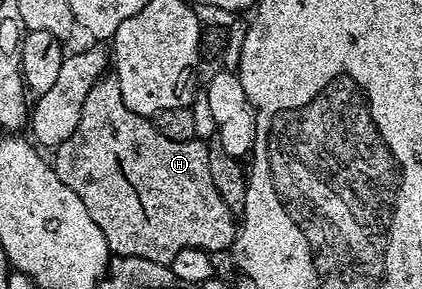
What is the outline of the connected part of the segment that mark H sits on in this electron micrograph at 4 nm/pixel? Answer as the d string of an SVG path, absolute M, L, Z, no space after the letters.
M105 74L88 91L75 132L55 148L52 153L54 156L51 156L51 163L59 182L63 182L63 186L67 186L67 190L75 190L75 194L79 194L83 206L87 206L87 214L91 214L95 226L99 226L99 230L103 230L103 238L107 238L107 246L110 250L116 249L120 240L134 240L135 243L141 244L138 248L132 249L131 255L135 258L147 258L151 262L168 265L175 258L175 254L179 254L179 250L201 248L204 252L210 253L224 248L232 249L233 242L237 238L239 224L235 219L235 214L226 206L223 198L219 198L219 190L215 190L215 182L211 182L211 170L207 166L208 153L209 145L204 139L194 138L187 142L171 142L171 138L163 138L163 134L159 134L159 130L150 117L135 114L135 110L131 110L127 106L127 102L123 102L122 90L116 75Z

